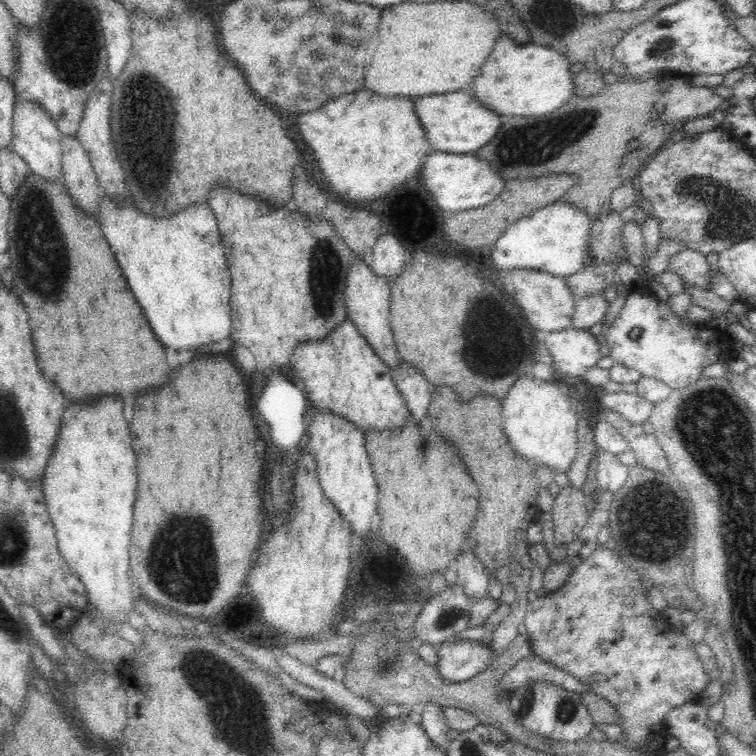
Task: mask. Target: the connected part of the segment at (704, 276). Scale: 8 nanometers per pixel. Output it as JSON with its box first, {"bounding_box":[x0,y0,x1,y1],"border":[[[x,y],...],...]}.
{"bounding_box":[666,248,712,289],"border":[[[685,248],[674,256],[668,258],[666,271],[676,273],[686,286],[698,286],[709,289],[712,286],[712,274],[708,273],[706,257],[696,250]]]}

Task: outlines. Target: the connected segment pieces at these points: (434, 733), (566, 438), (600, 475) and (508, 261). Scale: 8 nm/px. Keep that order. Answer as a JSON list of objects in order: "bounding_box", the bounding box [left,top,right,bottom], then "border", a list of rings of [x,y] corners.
[{"bounding_box":[419,703,451,752],"border":[[[428,703],[422,705],[419,708],[419,720],[428,741],[432,741],[436,749],[447,752],[451,742],[448,733],[451,732],[451,729],[444,721],[442,710],[444,708],[440,707],[440,704]]]},{"bounding_box":[502,376,578,472],"border":[[[520,376],[502,402],[503,431],[511,450],[522,460],[546,466],[552,472],[570,470],[578,454],[577,411],[567,396],[566,384],[556,380],[542,381],[537,377]]]},{"bounding_box":[592,449,630,495],"border":[[[598,449],[597,459],[593,461],[592,482],[600,492],[609,492],[614,495],[628,480],[630,467],[618,460],[618,455]]]},{"bounding_box":[486,200,590,278],"border":[[[563,200],[533,210],[506,228],[493,247],[486,251],[494,270],[537,270],[565,278],[584,269],[588,253],[590,219],[583,208],[576,208]]]}]

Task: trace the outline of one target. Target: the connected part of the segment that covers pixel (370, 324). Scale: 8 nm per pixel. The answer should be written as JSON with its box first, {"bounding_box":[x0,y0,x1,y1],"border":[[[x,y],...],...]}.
{"bounding_box":[345,260,401,370],"border":[[[354,260],[353,266],[348,270],[348,283],[345,291],[346,308],[349,319],[358,329],[363,340],[370,345],[378,359],[390,369],[397,370],[401,364],[393,332],[391,331],[389,316],[391,303],[391,284],[386,283],[383,278],[378,278],[370,269],[369,264]]]}

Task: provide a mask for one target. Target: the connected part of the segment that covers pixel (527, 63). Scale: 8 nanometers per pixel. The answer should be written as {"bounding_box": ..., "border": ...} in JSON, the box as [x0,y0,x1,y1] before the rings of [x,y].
{"bounding_box":[472,36,574,116],"border":[[[500,36],[484,60],[480,74],[472,80],[472,96],[484,108],[502,116],[546,116],[564,106],[574,95],[569,67],[565,56],[557,50],[536,44],[516,46],[506,36]]]}

